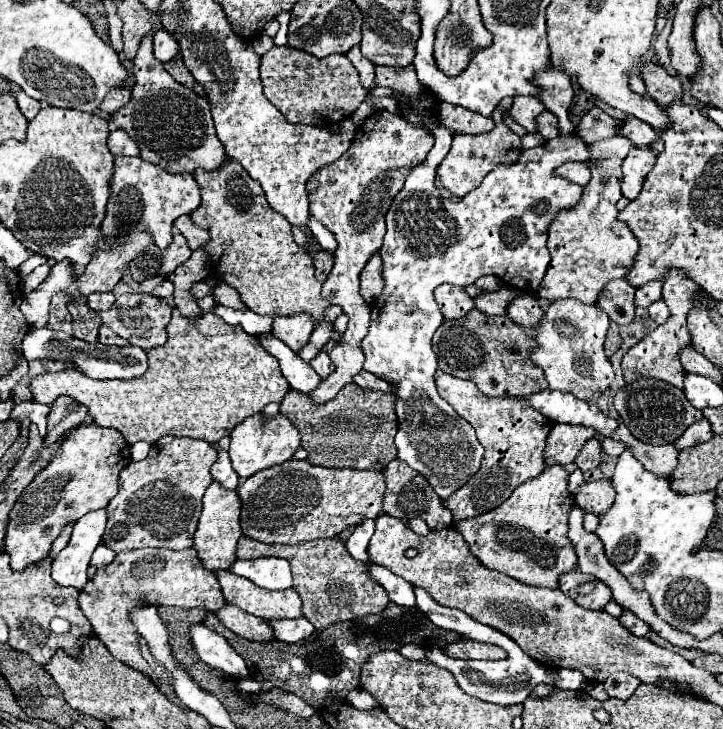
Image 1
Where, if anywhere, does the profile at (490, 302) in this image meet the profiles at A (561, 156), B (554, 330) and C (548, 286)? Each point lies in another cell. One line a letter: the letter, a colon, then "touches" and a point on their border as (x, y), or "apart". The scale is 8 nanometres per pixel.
A: touches (513, 287)
B: apart
C: apart

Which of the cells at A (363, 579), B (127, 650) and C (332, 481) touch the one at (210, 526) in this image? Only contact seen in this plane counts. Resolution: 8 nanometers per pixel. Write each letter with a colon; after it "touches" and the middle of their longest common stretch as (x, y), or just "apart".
A: touches (236, 546)
B: touches (201, 562)
C: touches (240, 511)

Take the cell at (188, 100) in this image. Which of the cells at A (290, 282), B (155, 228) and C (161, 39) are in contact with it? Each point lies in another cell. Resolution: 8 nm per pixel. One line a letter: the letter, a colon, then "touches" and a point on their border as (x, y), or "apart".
A: touches (209, 169)
B: touches (163, 167)
C: touches (152, 47)

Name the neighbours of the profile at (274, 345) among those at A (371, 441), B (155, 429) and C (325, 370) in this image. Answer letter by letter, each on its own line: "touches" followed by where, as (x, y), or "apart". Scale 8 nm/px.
A: touches (298, 391)
B: touches (274, 357)
C: touches (314, 371)

